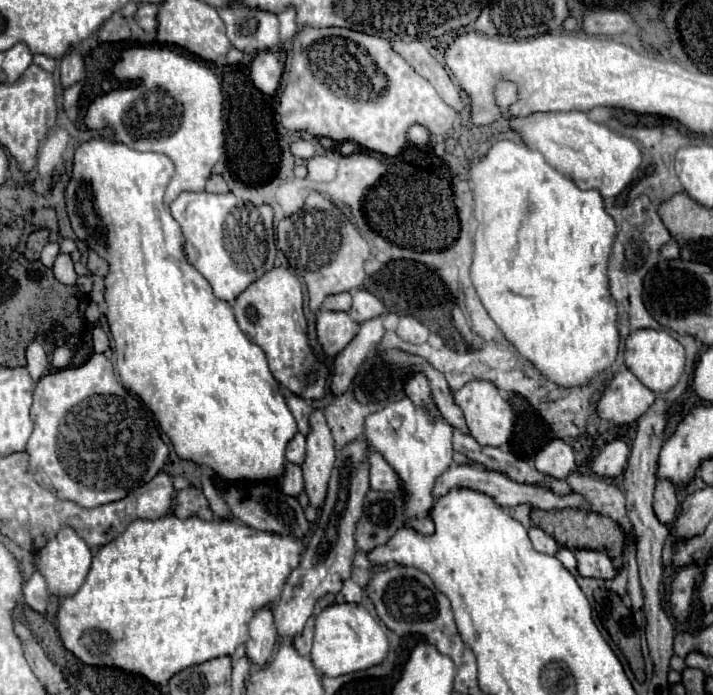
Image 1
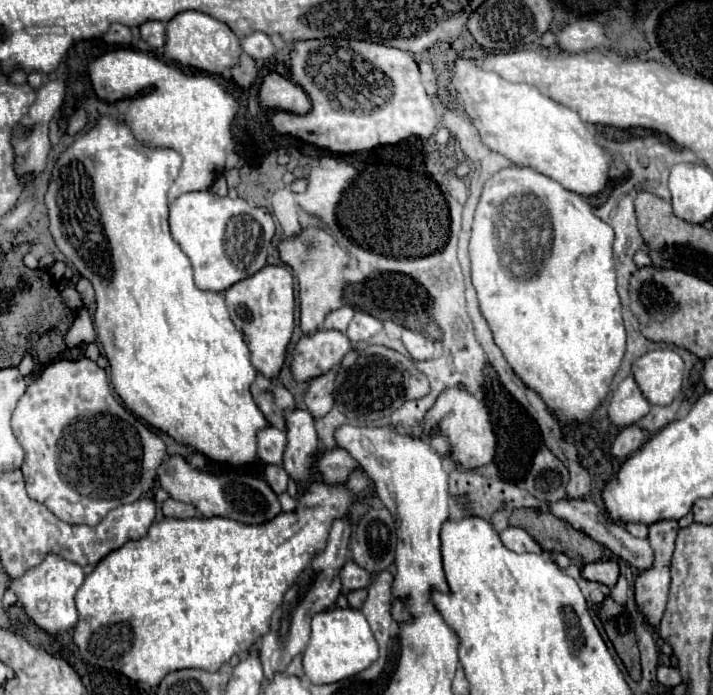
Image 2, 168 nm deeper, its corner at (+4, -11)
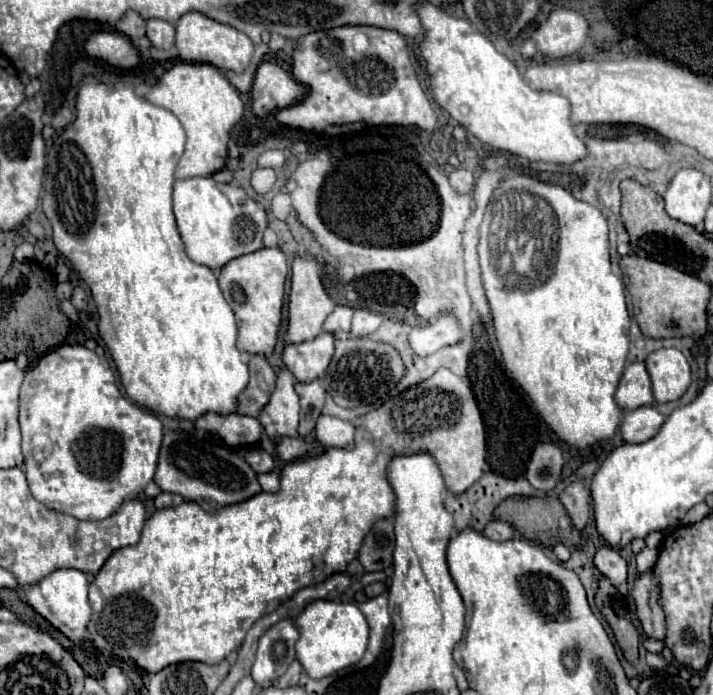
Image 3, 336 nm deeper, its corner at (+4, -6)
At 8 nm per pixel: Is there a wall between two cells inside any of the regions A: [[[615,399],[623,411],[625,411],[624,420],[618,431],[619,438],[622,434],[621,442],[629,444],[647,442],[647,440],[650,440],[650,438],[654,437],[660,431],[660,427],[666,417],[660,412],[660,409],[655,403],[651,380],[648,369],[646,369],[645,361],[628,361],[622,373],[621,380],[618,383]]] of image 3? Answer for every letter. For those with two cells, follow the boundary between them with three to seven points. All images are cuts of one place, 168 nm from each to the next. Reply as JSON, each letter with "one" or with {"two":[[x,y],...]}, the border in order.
{"A":{"two":[[655,404],[640,405],[625,411]]}}

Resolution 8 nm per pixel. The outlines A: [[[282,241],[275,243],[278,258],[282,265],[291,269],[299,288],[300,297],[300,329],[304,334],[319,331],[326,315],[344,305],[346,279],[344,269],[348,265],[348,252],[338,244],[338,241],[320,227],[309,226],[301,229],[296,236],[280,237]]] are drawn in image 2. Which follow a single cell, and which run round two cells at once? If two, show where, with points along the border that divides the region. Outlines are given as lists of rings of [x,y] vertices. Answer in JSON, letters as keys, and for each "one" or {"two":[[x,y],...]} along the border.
{"A":"one"}

